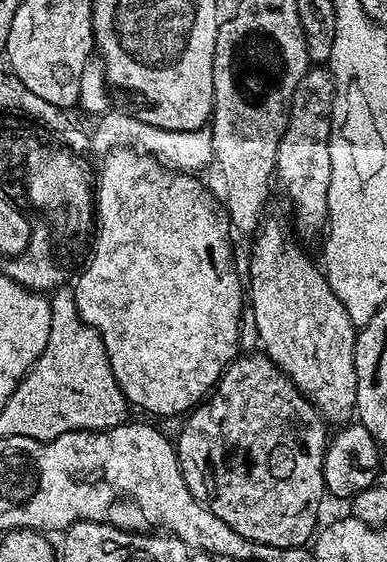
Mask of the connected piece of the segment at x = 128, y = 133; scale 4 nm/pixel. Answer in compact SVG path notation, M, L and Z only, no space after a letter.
M113 110L107 111L97 119L97 126L92 134L92 140L90 139L91 147L94 147L100 151L100 154L109 153L115 149L119 144L131 144L137 149L145 149L155 158L157 158L163 165L169 166L171 169L181 170L183 172L200 172L206 165L211 165L214 156L214 149L211 144L211 134L207 127L202 127L196 130L168 130L162 128L156 128L154 125L150 125L147 122L140 121L137 115L126 114L124 112L113 112Z

